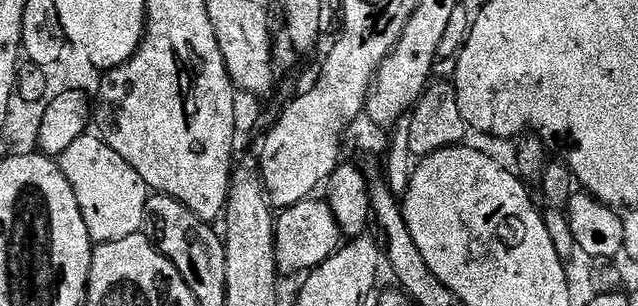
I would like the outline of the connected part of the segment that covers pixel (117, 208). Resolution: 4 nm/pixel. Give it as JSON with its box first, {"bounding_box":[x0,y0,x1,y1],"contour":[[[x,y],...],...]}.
{"bounding_box":[57,136,149,242],"contour":[[[81,136],[58,158],[57,164],[77,195],[92,242],[120,241],[144,228],[149,200],[147,184],[113,147],[103,142],[102,137]]]}

